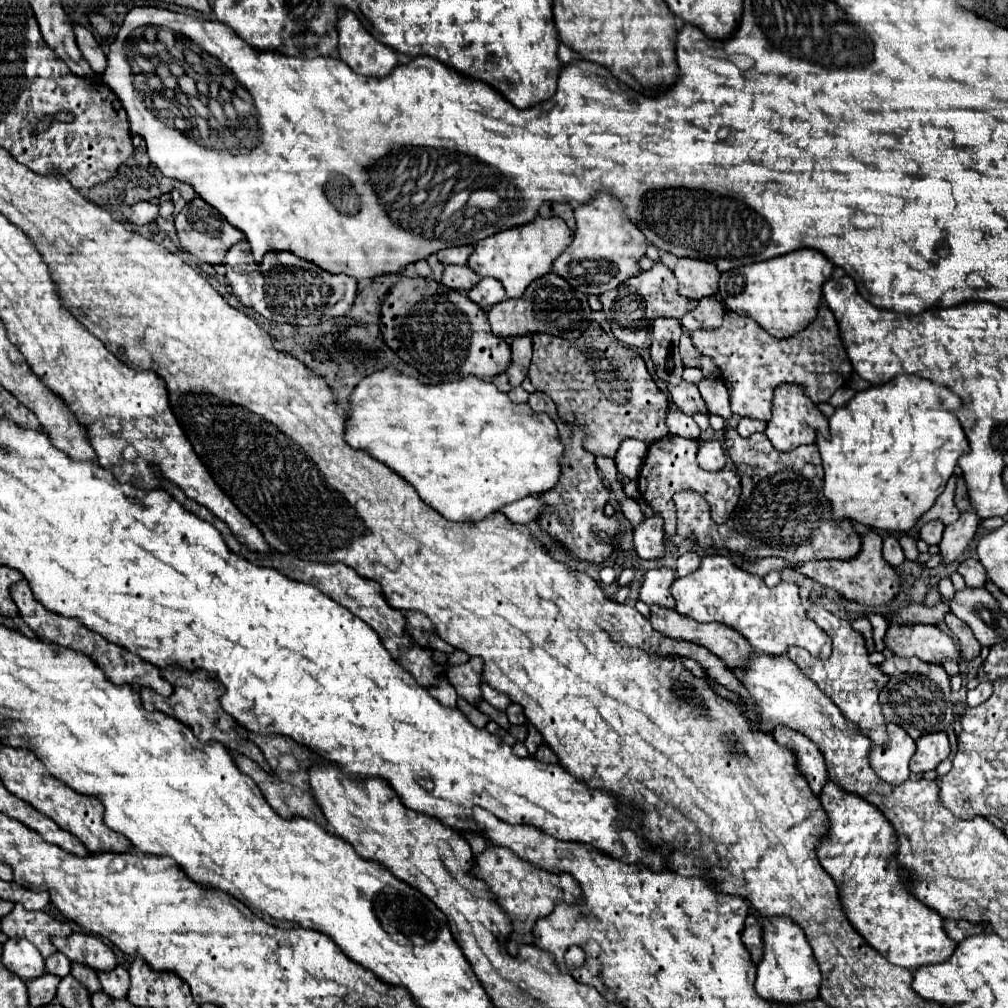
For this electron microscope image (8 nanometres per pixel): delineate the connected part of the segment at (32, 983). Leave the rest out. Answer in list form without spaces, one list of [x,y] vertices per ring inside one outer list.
[[[45,973],[43,977],[25,981],[27,991],[29,991],[29,1005],[31,1007],[49,1005],[55,999],[55,991],[57,991],[59,981],[61,979],[57,975],[51,975],[51,973]]]

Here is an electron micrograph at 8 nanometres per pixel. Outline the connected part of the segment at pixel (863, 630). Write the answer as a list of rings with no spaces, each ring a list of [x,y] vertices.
[[[857,619],[857,621],[853,623],[853,627],[865,637],[867,649],[869,649],[869,653],[873,653],[873,651],[875,651],[875,645],[873,645],[873,629],[871,629],[871,623],[869,623],[867,619]]]

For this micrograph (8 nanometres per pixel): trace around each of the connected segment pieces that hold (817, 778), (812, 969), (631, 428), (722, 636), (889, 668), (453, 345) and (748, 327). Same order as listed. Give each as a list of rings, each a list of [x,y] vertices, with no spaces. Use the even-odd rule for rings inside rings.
[[[783,725],[773,729],[771,737],[779,745],[791,747],[795,751],[797,761],[799,761],[799,771],[809,781],[813,793],[819,793],[827,781],[827,767],[825,767],[825,761],[821,757],[821,751],[817,749],[817,745],[813,745],[813,741],[809,741],[805,735],[791,731],[791,729],[785,729]]]
[[[757,915],[757,921],[761,921],[763,929],[763,957],[761,963],[757,965],[757,981],[755,981],[757,993],[763,999],[775,1003],[799,1003],[815,999],[819,995],[821,973],[803,929],[793,919],[783,915],[775,917]]]
[[[595,323],[577,341],[543,333],[533,335],[529,379],[553,399],[563,421],[585,429],[585,449],[593,455],[615,457],[625,437],[637,437],[649,445],[669,433],[665,425],[667,395],[651,379],[641,355],[615,341]]]
[[[657,605],[651,607],[649,621],[651,621],[653,629],[663,633],[665,637],[673,637],[677,641],[683,639],[683,641],[691,641],[701,647],[707,647],[711,653],[715,653],[719,659],[723,659],[723,663],[729,665],[729,669],[737,669],[737,665],[741,665],[741,661],[745,661],[745,657],[749,657],[749,653],[755,653],[755,649],[749,645],[749,641],[745,641],[745,637],[741,637],[741,633],[737,633],[735,629],[729,629],[721,623],[697,623],[697,621],[691,621],[689,617],[679,615],[673,609],[663,609]]]
[[[891,657],[885,659],[885,663],[879,665],[879,669],[889,677],[887,685],[881,691],[881,705],[889,723],[897,723],[913,739],[919,739],[935,731],[945,731],[945,727],[953,721],[953,701],[949,675],[941,665],[925,663],[917,657]]]
[[[403,277],[385,297],[381,307],[381,335],[385,343],[411,367],[415,367],[421,375],[429,377],[435,383],[443,381],[461,381],[467,375],[477,377],[495,377],[505,373],[511,361],[511,349],[505,339],[491,333],[485,311],[469,301],[469,297],[461,291],[453,291],[433,279],[411,279]]]
[[[825,305],[819,307],[815,321],[797,333],[797,337],[775,339],[753,319],[727,311],[719,329],[697,329],[691,333],[691,341],[701,355],[711,357],[719,367],[721,379],[729,385],[733,413],[759,421],[769,421],[771,417],[775,387],[783,383],[801,385],[805,395],[819,405],[829,401],[829,397],[847,383],[847,375],[853,373],[837,333],[835,317]]]

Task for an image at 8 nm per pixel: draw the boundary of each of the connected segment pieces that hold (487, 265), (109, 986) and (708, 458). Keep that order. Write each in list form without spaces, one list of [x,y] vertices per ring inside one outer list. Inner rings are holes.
[[[537,217],[533,223],[501,231],[495,237],[479,241],[469,257],[469,267],[481,277],[493,277],[501,281],[507,297],[519,299],[531,285],[531,281],[551,273],[553,261],[561,255],[561,251],[569,245],[569,241],[573,241],[571,229],[565,225],[563,219]]]
[[[115,967],[111,971],[101,971],[99,981],[103,991],[113,999],[125,999],[129,991],[129,971],[123,967]]]
[[[705,441],[699,447],[697,463],[705,467],[705,471],[721,471],[725,467],[725,451],[721,449],[719,441]]]

